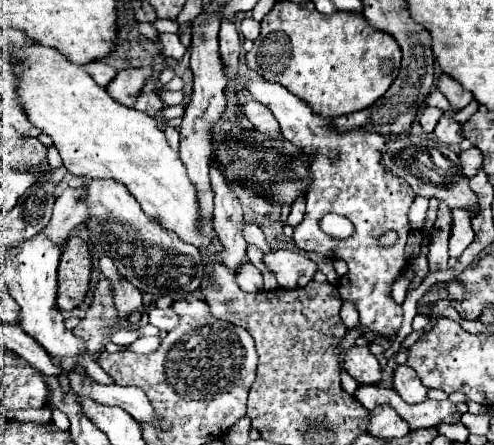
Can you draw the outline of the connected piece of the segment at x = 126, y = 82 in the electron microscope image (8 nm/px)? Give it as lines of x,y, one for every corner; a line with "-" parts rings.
142,67
142,69
120,69
116,73
116,77
106,85
106,91
110,93
110,97
114,97
118,103
132,107
136,97
140,95
146,77
150,77
150,67

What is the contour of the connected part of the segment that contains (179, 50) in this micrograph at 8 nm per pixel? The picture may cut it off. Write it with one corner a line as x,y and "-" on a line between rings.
170,33
160,34
160,43
164,45
164,55
166,57
174,57
180,59
186,53
186,47
180,43
178,35
170,35

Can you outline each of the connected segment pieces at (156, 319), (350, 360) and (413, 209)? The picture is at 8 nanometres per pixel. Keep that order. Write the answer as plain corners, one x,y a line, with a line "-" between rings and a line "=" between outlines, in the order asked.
172,307
170,309
152,309
150,313
148,313
148,321
154,325
154,327
158,327
158,329
162,329
162,331
172,331
172,329
176,329
176,325
178,325
178,315
172,311
=
358,345
350,347
342,355
342,367
358,383
364,383
364,385
376,385
376,383
380,383
382,371
380,371
378,359
370,353
368,347
358,347
=
416,196
410,207
408,218
412,230
421,230
426,220
428,212
429,200
423,196

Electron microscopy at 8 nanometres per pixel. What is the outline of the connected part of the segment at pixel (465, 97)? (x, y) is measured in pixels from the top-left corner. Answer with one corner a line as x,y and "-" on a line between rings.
442,73
440,79
438,79
438,89
440,89
440,93
450,101
450,105
452,105
454,111
466,107
466,105
474,99
470,91
466,91
458,81
450,79
450,75
444,75
444,73

